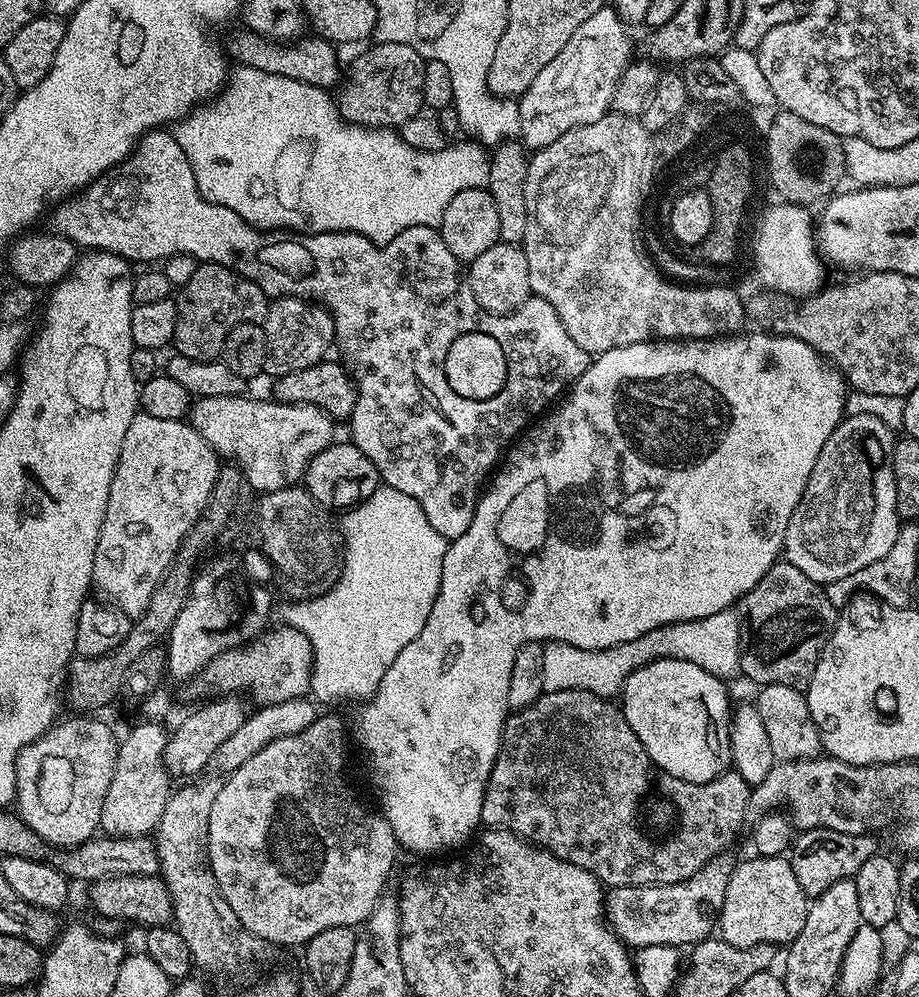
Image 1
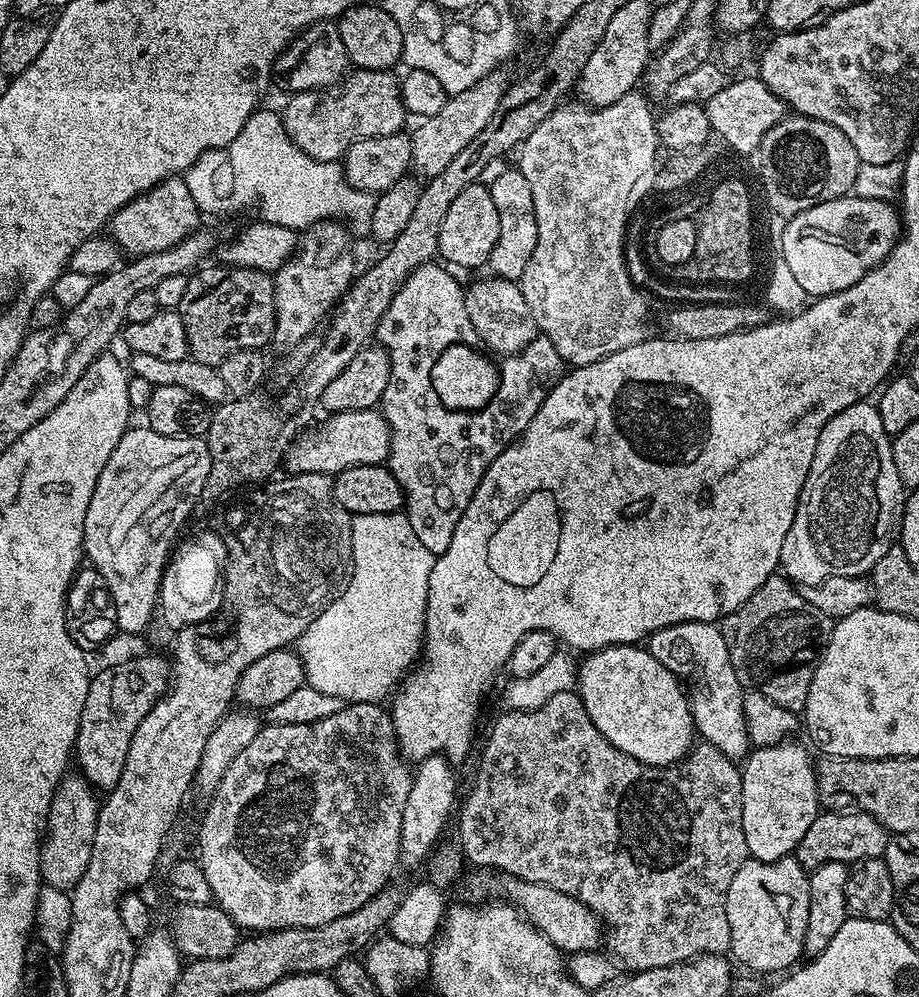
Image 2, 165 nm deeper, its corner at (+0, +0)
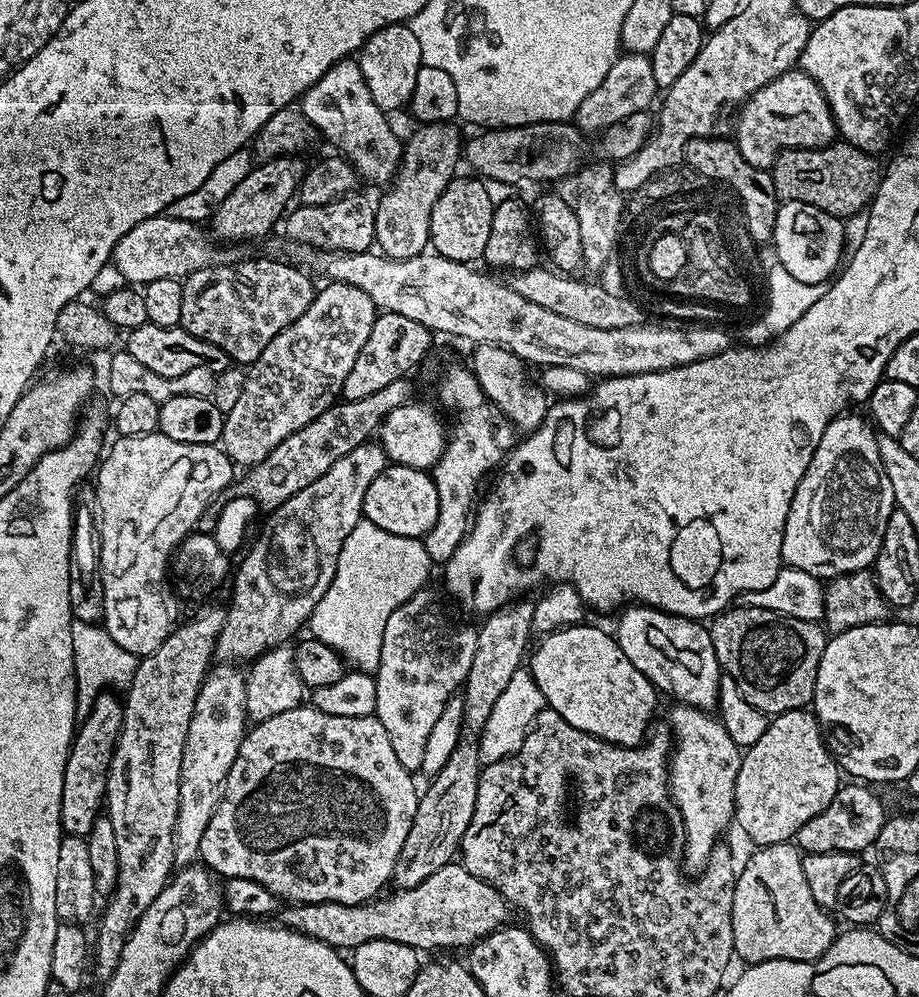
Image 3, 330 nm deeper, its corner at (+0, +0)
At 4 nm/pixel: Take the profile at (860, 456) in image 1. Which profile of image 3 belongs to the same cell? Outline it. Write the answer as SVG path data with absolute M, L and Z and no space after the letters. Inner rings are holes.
M841 414L826 426L826 434L822 434L822 442L818 442L818 450L814 450L814 458L810 458L810 466L806 466L806 474L802 482L798 482L798 490L794 490L786 530L782 534L781 561L787 567L814 574L821 582L871 569L886 534L886 522L890 522L890 514L896 507L894 486L890 486L886 470L882 470L877 433L863 415L852 415Z

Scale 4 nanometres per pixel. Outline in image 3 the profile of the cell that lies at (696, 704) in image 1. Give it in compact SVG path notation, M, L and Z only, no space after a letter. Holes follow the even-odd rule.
M581 622L572 628L559 628L556 632L549 632L539 643L530 652L530 671L534 682L538 682L538 690L542 690L547 707L562 714L570 726L611 744L635 748L637 744L645 743L654 723L652 715L656 712L658 693L646 674L642 674L642 670L630 666L630 658L622 654L622 646L618 646L611 631L603 632L600 628L591 628L588 622Z

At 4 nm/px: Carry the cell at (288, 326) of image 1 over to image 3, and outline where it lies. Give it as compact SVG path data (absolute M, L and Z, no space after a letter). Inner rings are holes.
M360 195L338 196L335 200L318 206L305 204L293 207L283 217L282 229L290 239L297 240L300 244L309 244L320 252L367 252L376 239L376 210L373 201Z

